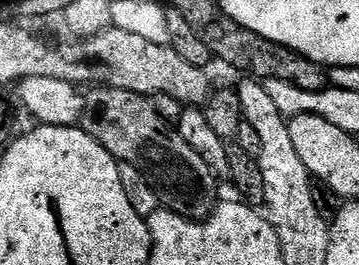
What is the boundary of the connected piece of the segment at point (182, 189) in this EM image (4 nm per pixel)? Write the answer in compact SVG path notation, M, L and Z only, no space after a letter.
M101 87L91 96L85 97L80 121L82 129L92 138L96 138L96 142L100 142L100 146L104 146L104 150L108 150L108 154L112 154L119 164L136 166L136 170L143 172L154 188L154 193L158 195L161 207L180 214L186 220L201 222L210 219L216 207L216 177L208 162L204 162L204 158L200 158L200 154L196 154L196 150L192 150L192 146L188 146L188 142L184 142L184 138L180 138L177 131L156 114L147 97L119 88Z

